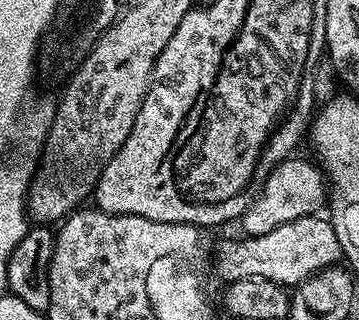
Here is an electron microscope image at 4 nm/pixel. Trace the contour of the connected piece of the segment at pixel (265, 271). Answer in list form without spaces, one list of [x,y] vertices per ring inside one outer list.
[[[306,214],[304,218],[281,224],[265,236],[240,237],[240,242],[227,242],[217,254],[217,274],[230,284],[242,278],[264,278],[284,288],[299,286],[307,278],[313,278],[343,258],[335,226],[323,216]]]

